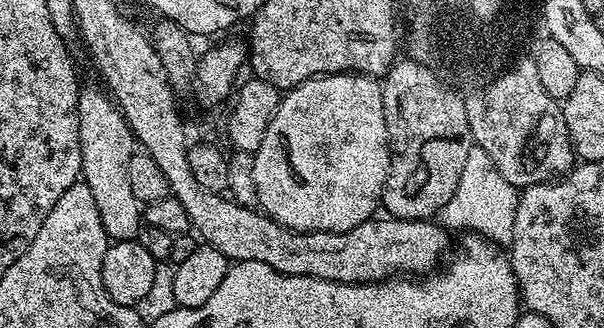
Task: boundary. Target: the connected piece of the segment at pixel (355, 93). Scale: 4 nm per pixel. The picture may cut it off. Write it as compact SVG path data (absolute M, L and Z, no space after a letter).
M323 74L319 78L308 78L303 84L284 91L273 119L267 124L267 132L263 132L263 140L253 154L257 206L280 226L286 226L289 230L298 230L300 234L303 232L347 232L378 213L381 194L385 190L385 178L389 174L389 151L387 124L383 116L383 96L378 79L371 78L367 74Z

